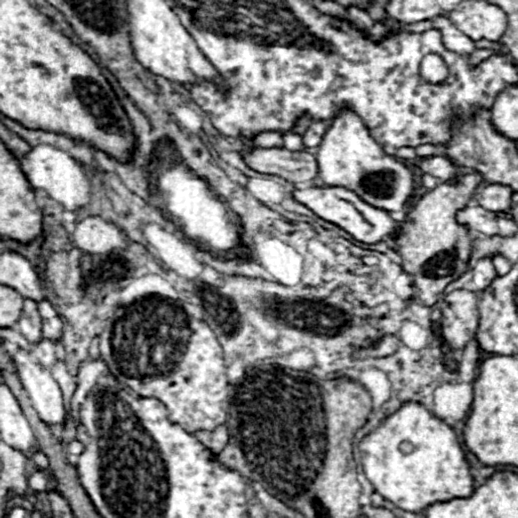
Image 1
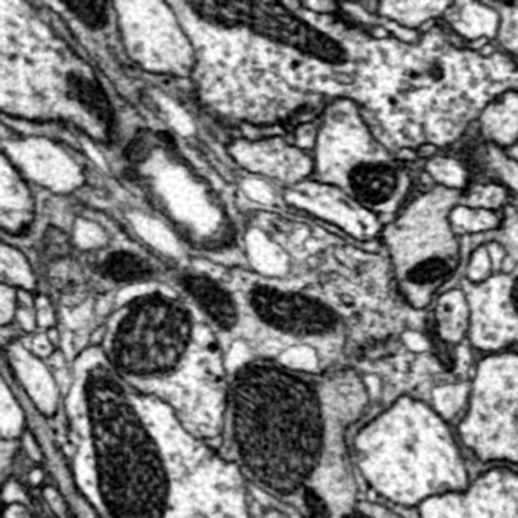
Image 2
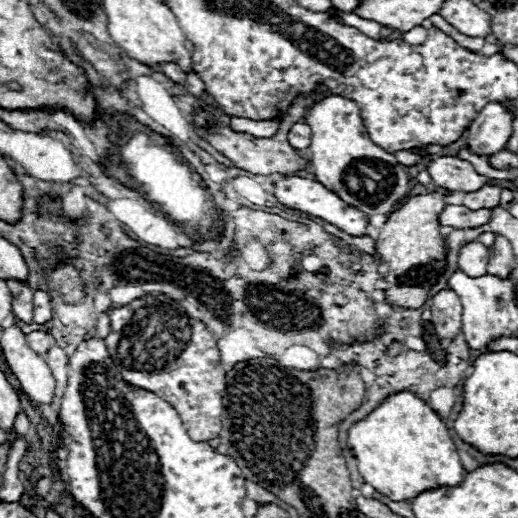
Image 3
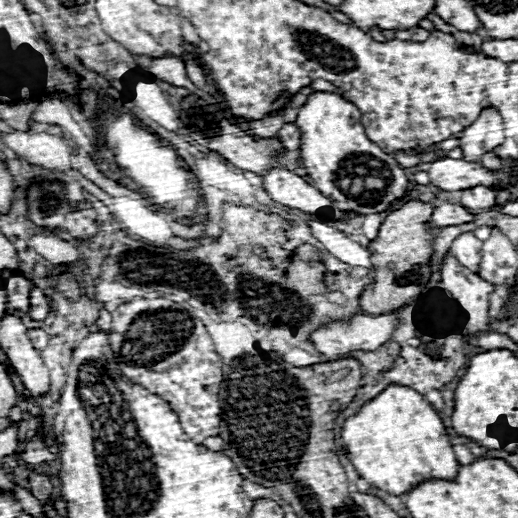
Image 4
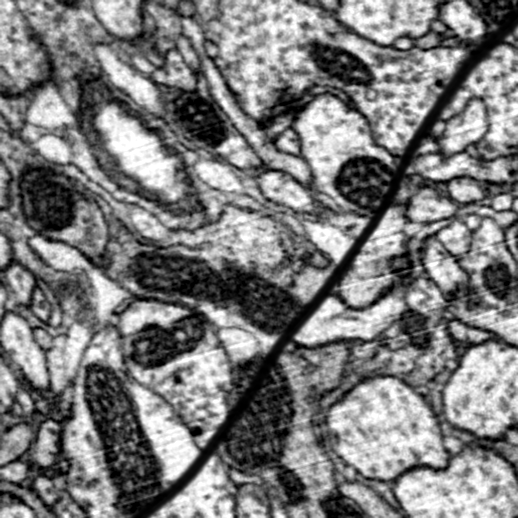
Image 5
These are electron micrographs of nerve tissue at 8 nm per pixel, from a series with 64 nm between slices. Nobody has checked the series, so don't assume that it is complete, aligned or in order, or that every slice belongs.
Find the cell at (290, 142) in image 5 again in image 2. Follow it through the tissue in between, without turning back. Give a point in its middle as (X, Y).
(305, 135)

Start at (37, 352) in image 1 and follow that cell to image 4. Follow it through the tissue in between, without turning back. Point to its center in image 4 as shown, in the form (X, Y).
(39, 338)

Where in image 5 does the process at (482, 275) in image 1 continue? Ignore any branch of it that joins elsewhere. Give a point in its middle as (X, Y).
(456, 237)

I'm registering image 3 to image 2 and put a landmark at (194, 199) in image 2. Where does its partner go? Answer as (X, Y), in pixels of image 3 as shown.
(194, 199)

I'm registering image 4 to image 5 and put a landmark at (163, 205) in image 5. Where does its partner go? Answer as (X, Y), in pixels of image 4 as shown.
(157, 200)

